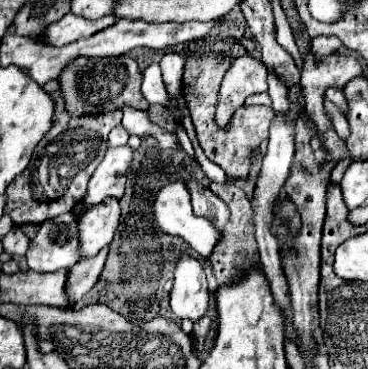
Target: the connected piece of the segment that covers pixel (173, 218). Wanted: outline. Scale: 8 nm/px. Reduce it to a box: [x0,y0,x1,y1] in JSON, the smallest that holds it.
[153,183,221,257]

